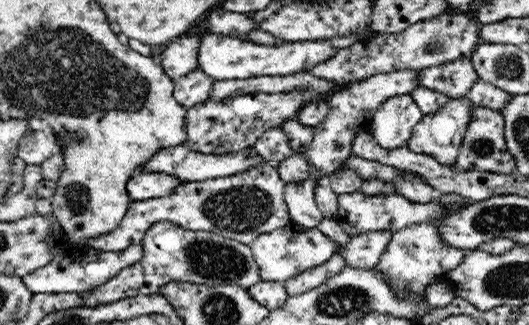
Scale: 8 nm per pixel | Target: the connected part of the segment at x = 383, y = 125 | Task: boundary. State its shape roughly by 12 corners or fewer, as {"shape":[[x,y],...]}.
{"shape":[[410,94],[384,101],[370,127],[384,149],[407,144],[424,114]]}

